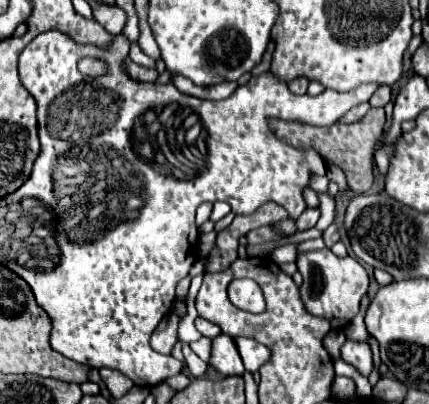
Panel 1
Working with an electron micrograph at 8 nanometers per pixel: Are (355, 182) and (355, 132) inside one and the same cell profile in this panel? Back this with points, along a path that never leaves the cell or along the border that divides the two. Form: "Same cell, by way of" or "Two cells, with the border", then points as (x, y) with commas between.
Same cell, by way of (364, 158)

